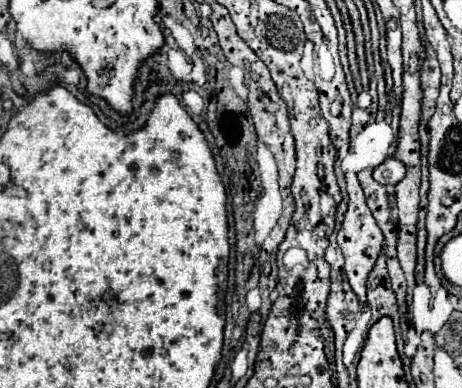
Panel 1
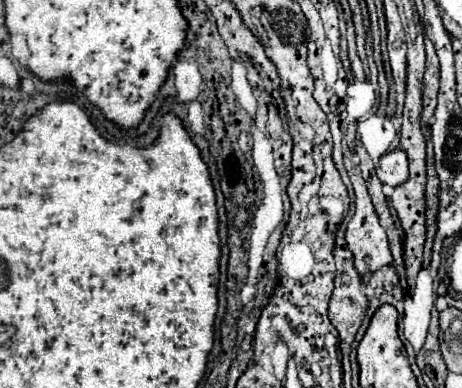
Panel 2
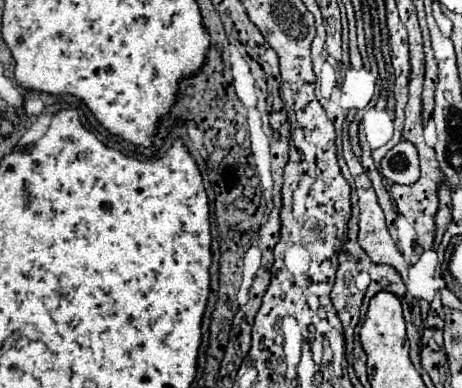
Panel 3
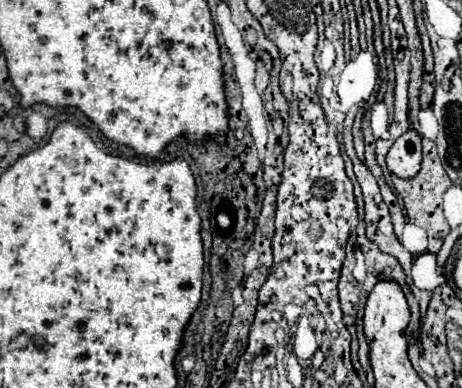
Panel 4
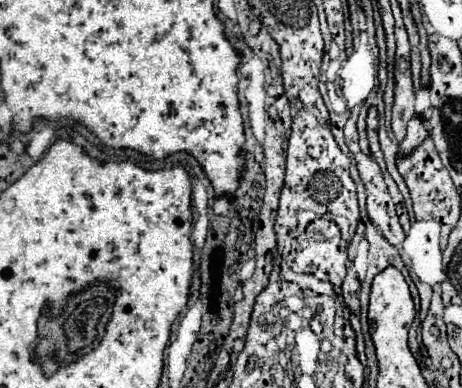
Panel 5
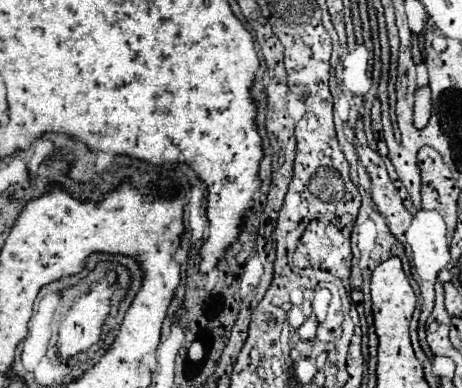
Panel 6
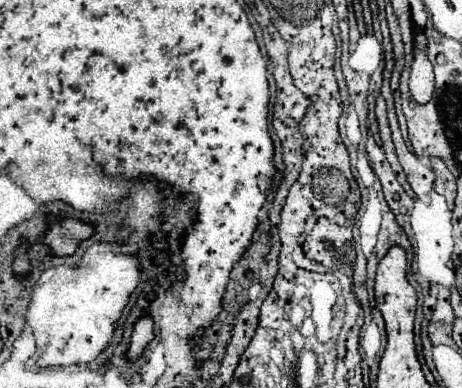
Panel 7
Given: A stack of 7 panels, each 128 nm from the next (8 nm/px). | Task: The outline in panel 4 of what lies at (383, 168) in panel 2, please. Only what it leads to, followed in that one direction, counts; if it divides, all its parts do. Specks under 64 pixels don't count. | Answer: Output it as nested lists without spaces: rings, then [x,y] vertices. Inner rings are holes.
[[[408,130],[392,144],[392,148],[386,156],[390,174],[410,180],[412,176],[416,176],[416,172],[420,172],[420,160],[422,160],[420,140],[422,138],[416,130]]]

